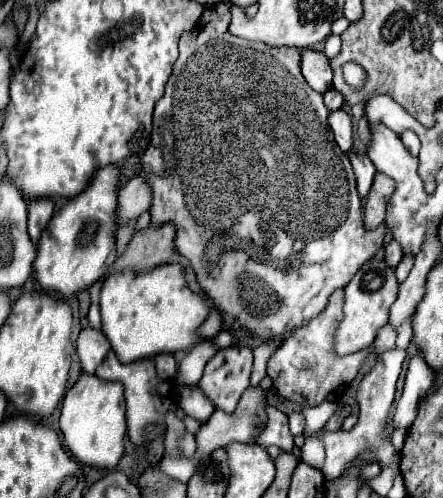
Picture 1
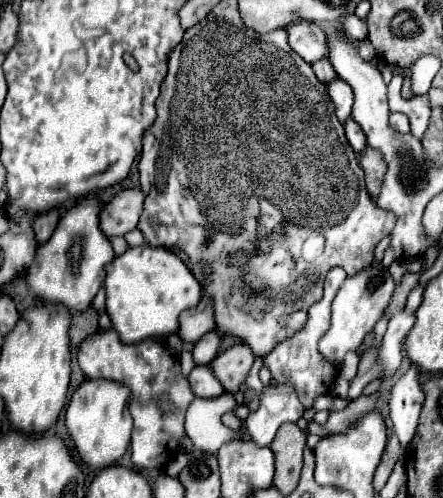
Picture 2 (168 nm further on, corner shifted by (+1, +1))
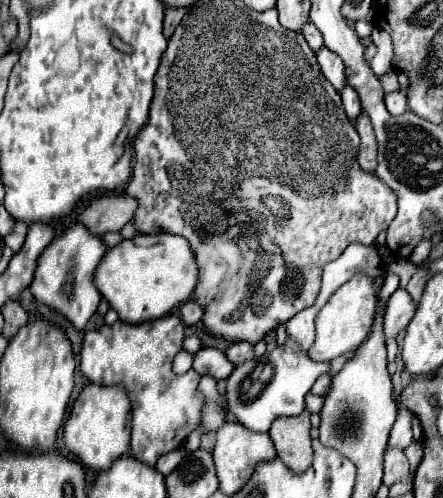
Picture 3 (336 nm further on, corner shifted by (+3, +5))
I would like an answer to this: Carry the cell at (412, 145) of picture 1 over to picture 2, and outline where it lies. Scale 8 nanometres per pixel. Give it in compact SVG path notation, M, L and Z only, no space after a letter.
M390 113L390 125L394 129L398 129L400 133L408 133L410 125L408 125L408 117L404 113Z

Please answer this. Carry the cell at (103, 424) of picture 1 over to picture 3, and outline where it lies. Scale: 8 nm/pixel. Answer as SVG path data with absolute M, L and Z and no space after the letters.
M96 383L86 385L78 395L78 399L74 401L70 417L64 425L66 449L90 469L96 469L96 471L108 469L112 461L124 455L130 445L128 413L130 413L130 399L124 387L96 385Z

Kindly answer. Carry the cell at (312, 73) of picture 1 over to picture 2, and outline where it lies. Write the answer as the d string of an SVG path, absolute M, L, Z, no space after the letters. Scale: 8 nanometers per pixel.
M298 19L286 27L286 33L290 47L298 51L308 63L326 57L326 33L320 25L306 19Z

